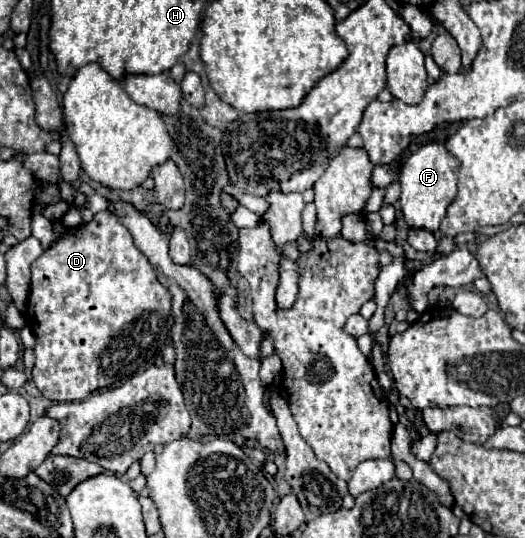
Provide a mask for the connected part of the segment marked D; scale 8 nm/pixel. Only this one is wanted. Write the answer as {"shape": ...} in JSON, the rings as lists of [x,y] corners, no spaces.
{"shape":[[[97,212],[93,216],[91,222],[81,224],[81,228],[71,228],[65,234],[61,234],[51,248],[47,248],[35,262],[33,262],[33,286],[29,292],[29,300],[27,300],[27,308],[25,308],[25,322],[27,326],[33,330],[33,336],[37,340],[35,344],[35,366],[33,366],[33,382],[37,384],[37,388],[41,390],[41,394],[53,402],[73,402],[73,400],[83,400],[87,398],[91,392],[95,392],[97,388],[107,388],[107,386],[119,386],[123,384],[131,374],[135,374],[139,368],[147,366],[153,362],[153,358],[159,354],[159,350],[167,344],[169,340],[169,330],[173,326],[173,314],[171,314],[171,294],[169,290],[157,280],[153,266],[149,264],[149,260],[145,258],[145,254],[141,254],[141,250],[137,250],[137,246],[133,244],[131,234],[125,230],[125,226],[121,226],[117,222],[117,218],[113,218],[113,214],[109,212]]]}

